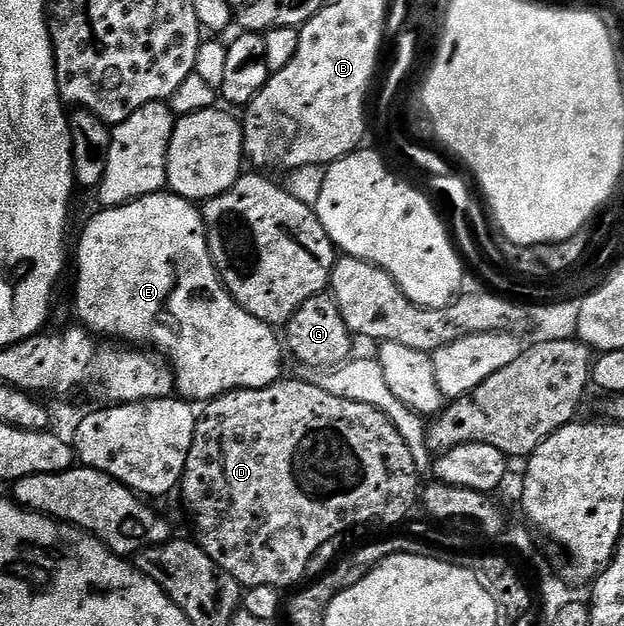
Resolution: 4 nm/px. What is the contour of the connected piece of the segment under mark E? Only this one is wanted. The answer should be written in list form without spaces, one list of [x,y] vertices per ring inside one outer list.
[[[160,192],[98,212],[100,214],[88,220],[79,238],[75,310],[79,313],[78,321],[86,329],[107,340],[146,344],[162,354],[175,371],[178,397],[195,404],[206,404],[231,390],[256,390],[280,381],[283,354],[285,358],[280,335],[278,338],[272,327],[245,312],[231,299],[211,259],[200,207],[192,199]]]

